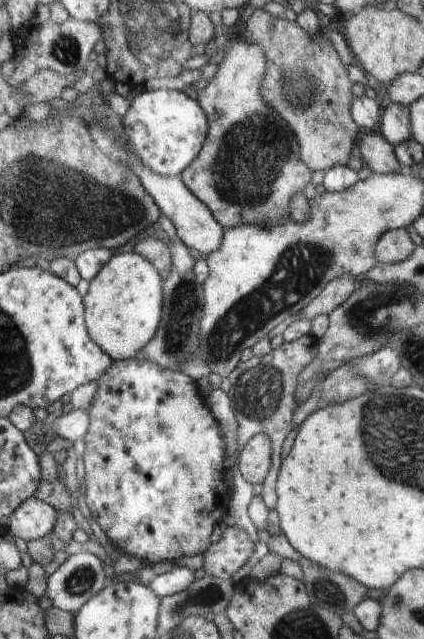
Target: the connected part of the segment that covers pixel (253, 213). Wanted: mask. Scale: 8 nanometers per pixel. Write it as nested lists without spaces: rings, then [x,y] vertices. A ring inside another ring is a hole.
[[[238,35],[221,50],[220,62],[216,76],[207,82],[201,82],[198,90],[198,104],[206,108],[206,116],[210,116],[210,140],[202,149],[202,156],[186,167],[180,176],[189,187],[210,209],[213,216],[224,226],[225,230],[242,226],[242,224],[258,224],[262,228],[280,226],[290,218],[290,200],[294,194],[302,190],[312,178],[312,169],[300,162],[300,147],[293,128],[285,118],[274,112],[262,96],[265,72],[268,61],[260,46],[248,44]]]

